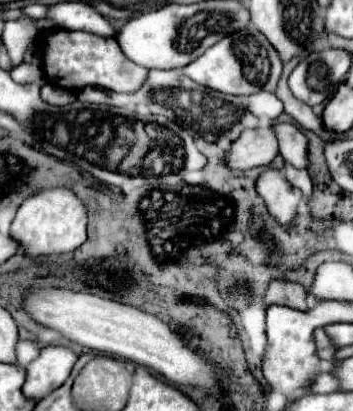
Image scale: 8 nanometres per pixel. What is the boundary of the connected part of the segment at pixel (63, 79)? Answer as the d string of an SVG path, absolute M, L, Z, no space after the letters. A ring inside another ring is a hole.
M55 28L41 34L37 38L37 46L43 54L43 72L47 80L55 86L63 86L73 92L85 86L99 86L113 92L133 92L147 78L147 70L125 58L115 38Z

